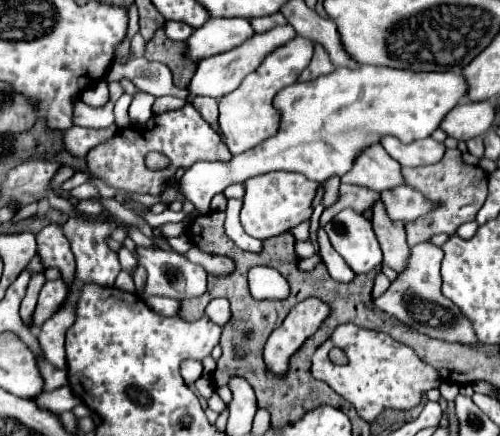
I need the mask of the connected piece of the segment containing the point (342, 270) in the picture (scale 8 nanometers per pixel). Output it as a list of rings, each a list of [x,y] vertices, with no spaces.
[[[319,226],[317,231],[318,244],[320,247],[320,256],[326,265],[330,277],[340,281],[340,283],[348,283],[354,279],[352,269],[346,265],[346,262],[332,247],[328,235],[323,226]]]

